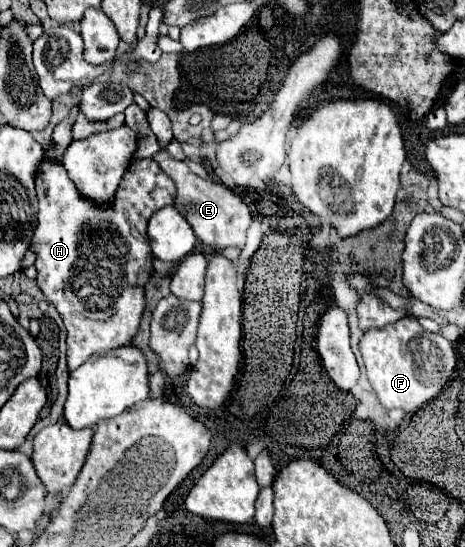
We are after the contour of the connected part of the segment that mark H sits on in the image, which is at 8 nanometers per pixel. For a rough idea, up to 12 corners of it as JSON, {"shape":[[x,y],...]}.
{"shape":[[154,159],[110,203],[58,161],[36,175],[36,283],[68,369],[128,345],[154,271],[146,227],[172,205]]}

